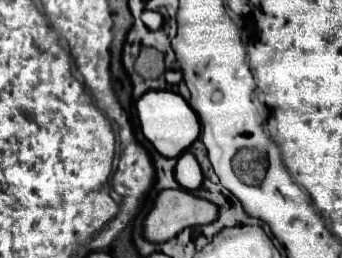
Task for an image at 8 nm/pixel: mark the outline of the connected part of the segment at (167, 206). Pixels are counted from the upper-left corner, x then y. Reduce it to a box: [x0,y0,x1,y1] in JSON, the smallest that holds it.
[145,188,217,238]

